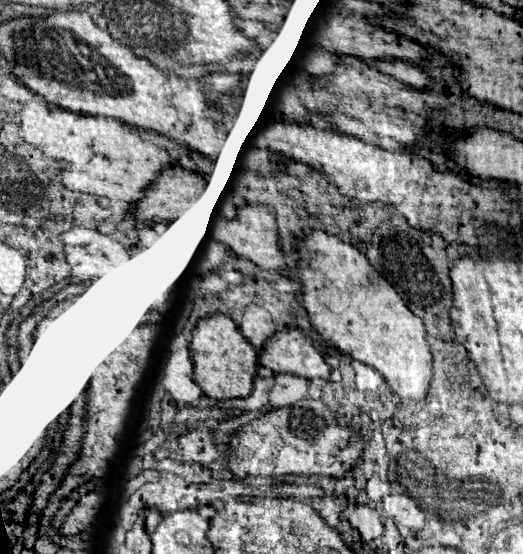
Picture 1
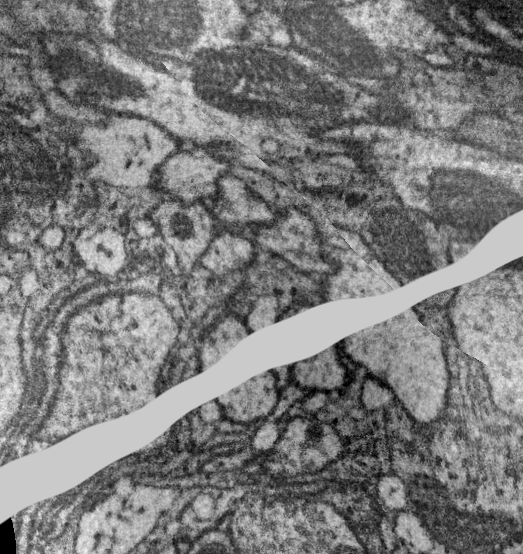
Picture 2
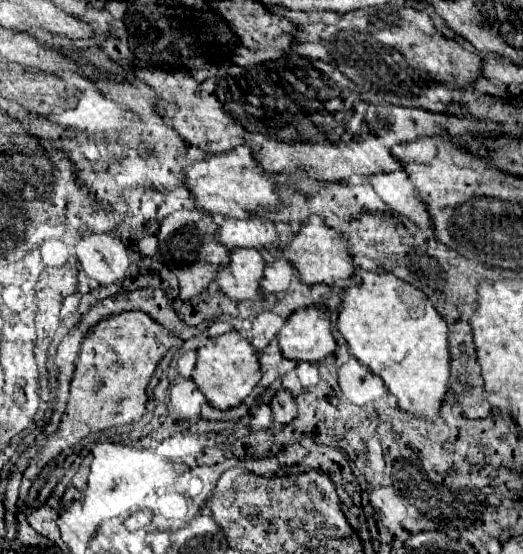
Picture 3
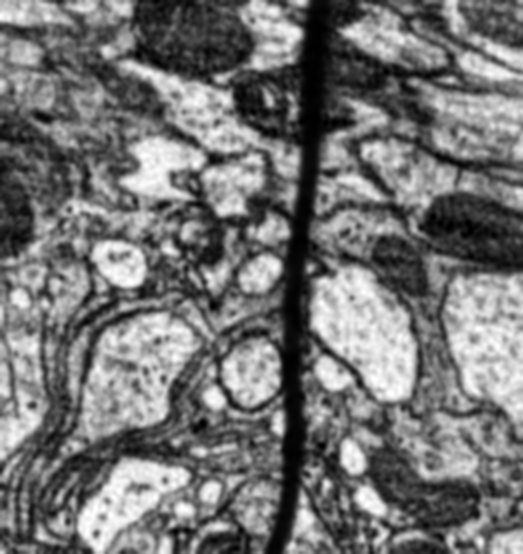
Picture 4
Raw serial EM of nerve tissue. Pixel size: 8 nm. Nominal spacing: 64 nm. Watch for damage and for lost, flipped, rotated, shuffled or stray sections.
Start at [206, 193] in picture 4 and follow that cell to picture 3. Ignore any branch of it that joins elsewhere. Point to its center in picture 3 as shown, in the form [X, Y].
[231, 184]

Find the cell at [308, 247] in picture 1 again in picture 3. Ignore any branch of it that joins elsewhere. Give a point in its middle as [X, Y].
[394, 330]

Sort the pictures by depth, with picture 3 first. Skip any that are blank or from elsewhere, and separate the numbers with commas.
3, 4, 2, 1

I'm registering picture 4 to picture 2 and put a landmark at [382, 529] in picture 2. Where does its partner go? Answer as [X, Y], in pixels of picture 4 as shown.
[341, 503]

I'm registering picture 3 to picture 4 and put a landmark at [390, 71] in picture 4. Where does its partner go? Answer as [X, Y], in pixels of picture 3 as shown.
[419, 76]

